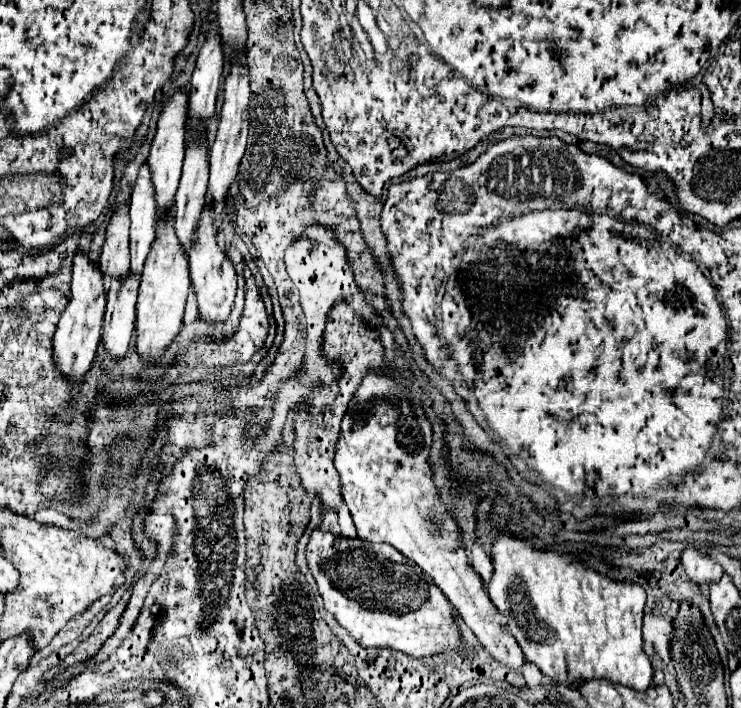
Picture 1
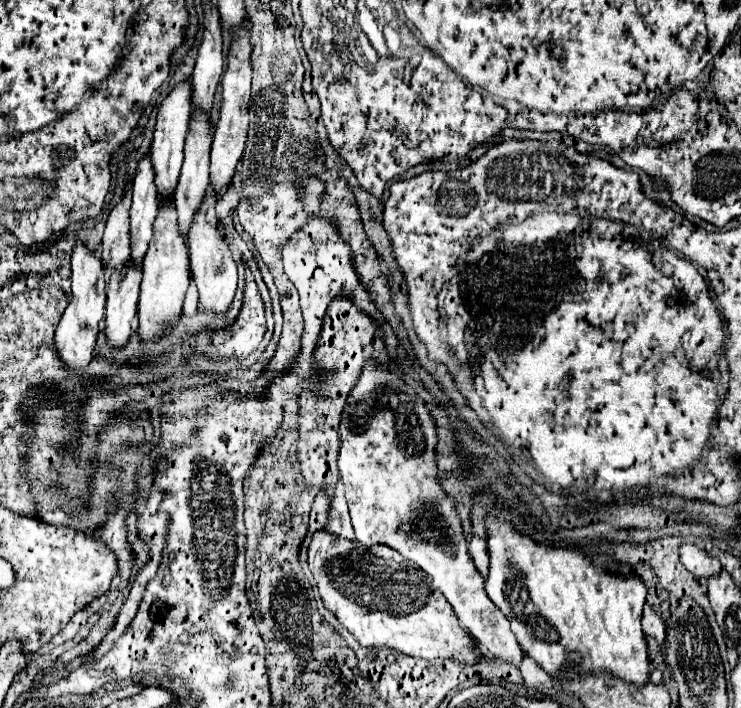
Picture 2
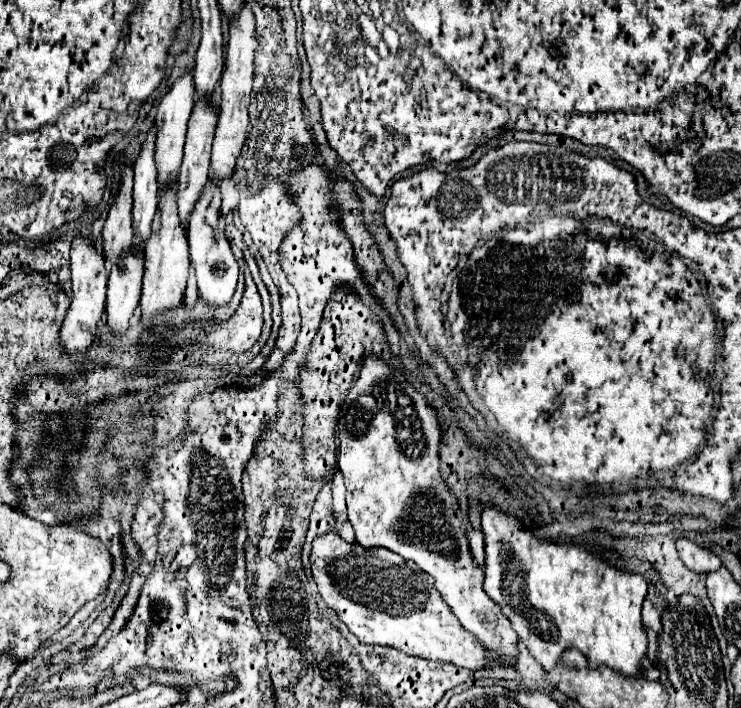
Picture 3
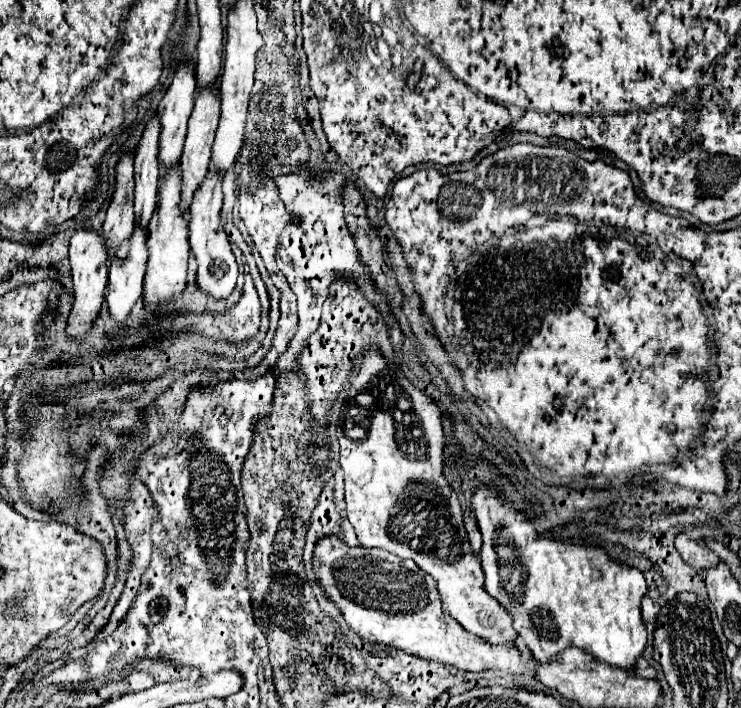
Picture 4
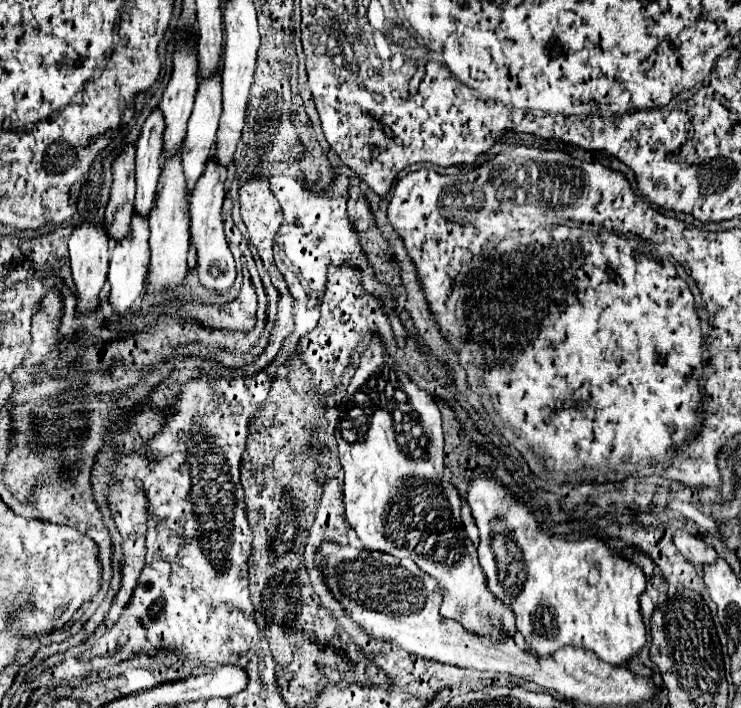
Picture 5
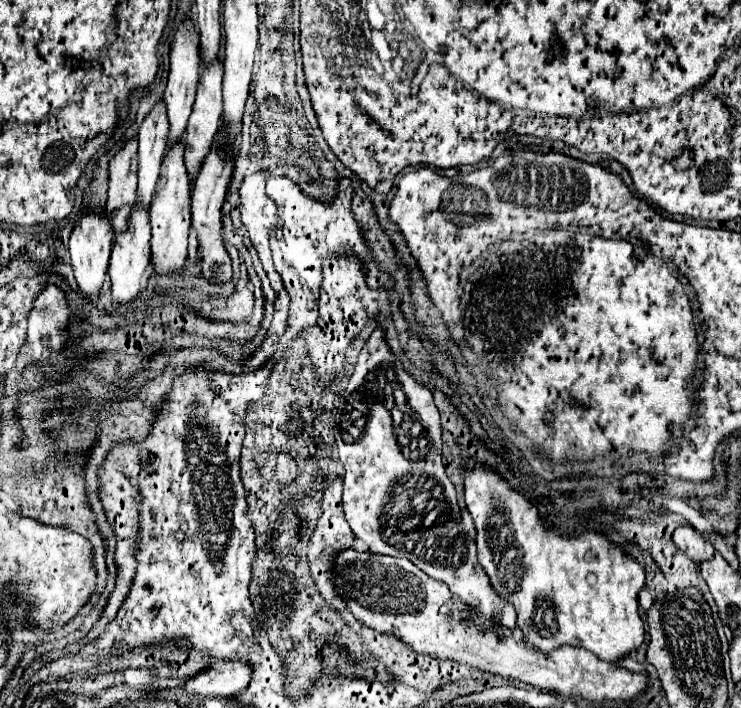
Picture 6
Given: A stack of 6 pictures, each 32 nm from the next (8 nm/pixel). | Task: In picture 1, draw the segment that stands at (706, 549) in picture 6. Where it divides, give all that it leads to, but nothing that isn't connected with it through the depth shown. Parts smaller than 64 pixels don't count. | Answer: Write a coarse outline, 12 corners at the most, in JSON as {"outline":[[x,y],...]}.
{"outline":[[694,548],[682,552],[682,566],[700,586],[724,576],[720,564]]}

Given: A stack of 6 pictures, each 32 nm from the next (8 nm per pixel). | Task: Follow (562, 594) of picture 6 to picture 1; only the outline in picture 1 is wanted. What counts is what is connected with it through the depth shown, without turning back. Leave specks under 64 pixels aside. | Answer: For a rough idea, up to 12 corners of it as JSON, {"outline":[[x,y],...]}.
{"outline":[[498,536],[488,596],[554,684],[644,692],[646,592]]}

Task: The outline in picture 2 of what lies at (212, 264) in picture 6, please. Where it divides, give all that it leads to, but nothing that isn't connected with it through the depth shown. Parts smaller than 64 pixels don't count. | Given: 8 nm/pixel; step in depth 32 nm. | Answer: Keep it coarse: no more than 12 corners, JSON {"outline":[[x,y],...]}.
{"outline":[[208,192],[192,222],[190,270],[200,310],[222,316],[238,270]]}

